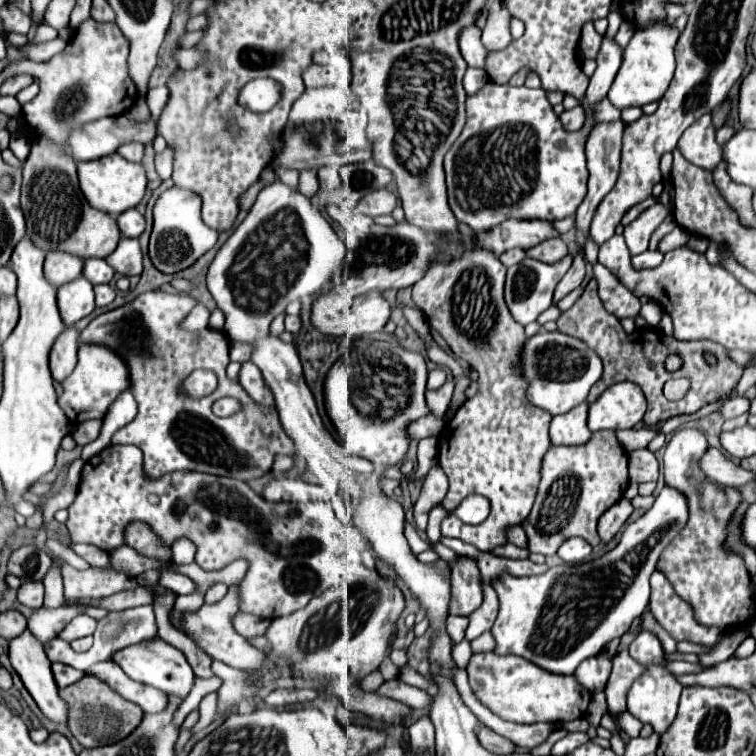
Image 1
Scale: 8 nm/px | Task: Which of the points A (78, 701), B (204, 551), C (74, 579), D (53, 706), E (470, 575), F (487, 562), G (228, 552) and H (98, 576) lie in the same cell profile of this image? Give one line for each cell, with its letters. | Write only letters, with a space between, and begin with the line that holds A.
A
B G
C H
D
E
F

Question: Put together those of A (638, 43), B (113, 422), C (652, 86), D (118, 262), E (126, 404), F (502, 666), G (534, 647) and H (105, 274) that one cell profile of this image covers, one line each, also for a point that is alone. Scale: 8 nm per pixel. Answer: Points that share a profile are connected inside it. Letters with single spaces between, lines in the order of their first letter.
A C
B E
D
F
G
H

